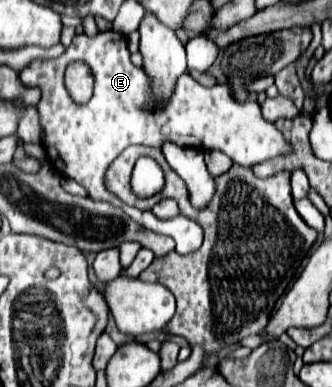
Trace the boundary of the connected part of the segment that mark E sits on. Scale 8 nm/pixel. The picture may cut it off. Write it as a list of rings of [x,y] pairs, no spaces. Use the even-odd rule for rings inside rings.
[[[114,30],[108,32],[100,32],[94,38],[80,34],[72,40],[70,48],[54,60],[32,60],[22,72],[20,72],[20,80],[28,86],[38,86],[42,88],[42,100],[38,102],[38,112],[40,112],[40,124],[42,124],[42,140],[44,140],[44,148],[48,152],[48,158],[52,160],[54,168],[58,170],[60,176],[66,178],[74,178],[78,184],[82,184],[88,190],[88,196],[92,196],[94,200],[104,200],[110,202],[116,208],[122,208],[130,218],[134,218],[140,226],[156,232],[156,234],[164,234],[174,238],[176,242],[176,250],[178,252],[194,252],[200,248],[202,244],[202,228],[198,224],[194,224],[192,218],[186,216],[176,216],[176,220],[160,220],[156,218],[152,212],[142,212],[138,208],[126,206],[124,202],[120,202],[114,194],[110,194],[104,186],[104,172],[106,168],[112,164],[112,160],[130,144],[146,144],[146,146],[162,146],[164,140],[172,140],[180,146],[192,146],[192,148],[200,148],[200,150],[222,150],[226,152],[234,162],[242,164],[242,166],[252,166],[256,162],[264,162],[276,154],[284,154],[288,152],[288,144],[282,138],[282,134],[274,128],[272,122],[266,122],[264,116],[260,114],[260,106],[254,100],[244,100],[238,102],[228,84],[216,84],[212,88],[202,86],[200,82],[196,82],[188,72],[180,76],[180,80],[176,80],[176,88],[172,92],[172,96],[168,96],[166,100],[160,100],[158,106],[148,106],[146,110],[146,102],[150,100],[152,94],[152,80],[146,76],[146,72],[142,68],[136,68],[130,62],[130,52],[126,46],[126,38]],[[80,60],[84,64],[88,64],[92,68],[94,74],[94,94],[90,98],[90,102],[86,104],[76,104],[72,100],[72,96],[68,94],[66,86],[64,86],[64,70],[68,66],[68,62]]]

